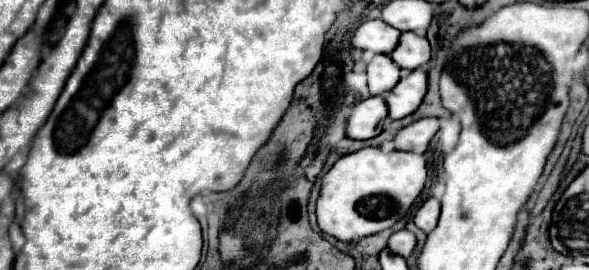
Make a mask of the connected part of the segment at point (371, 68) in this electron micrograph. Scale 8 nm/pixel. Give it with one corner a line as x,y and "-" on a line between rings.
375,55
367,65
371,95
383,95
391,91
401,79
401,67
389,55

